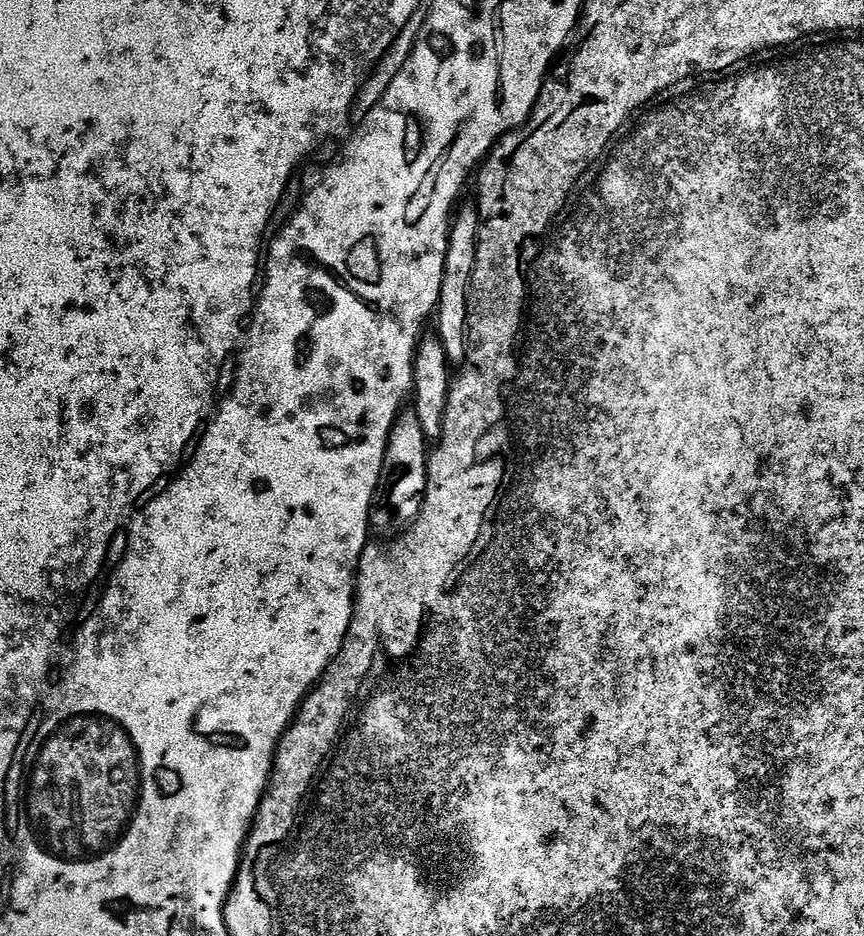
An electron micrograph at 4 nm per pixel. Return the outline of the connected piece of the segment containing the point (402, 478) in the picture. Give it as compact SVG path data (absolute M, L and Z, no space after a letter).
M412 414L401 415L393 424L387 437L384 450L384 469L376 491L372 493L370 509L370 528L380 536L392 536L403 533L420 510L421 496L427 484L426 439L418 421Z

